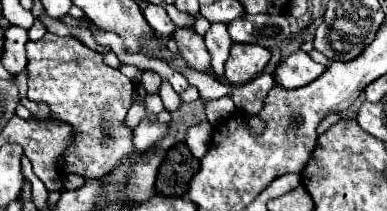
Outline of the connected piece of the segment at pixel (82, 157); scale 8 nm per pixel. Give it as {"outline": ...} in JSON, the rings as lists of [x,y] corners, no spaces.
{"outline":[[[45,33],[39,41],[27,41],[27,81],[29,81],[29,93],[27,97],[31,101],[45,101],[51,107],[51,117],[59,121],[67,121],[75,127],[77,137],[63,153],[65,165],[61,171],[65,173],[77,173],[85,179],[101,179],[111,169],[115,169],[121,163],[123,155],[133,153],[131,145],[131,129],[123,125],[123,119],[131,107],[131,93],[135,85],[121,73],[111,69],[103,63],[101,55],[89,47],[85,47],[75,37],[59,37],[53,33]]]}

